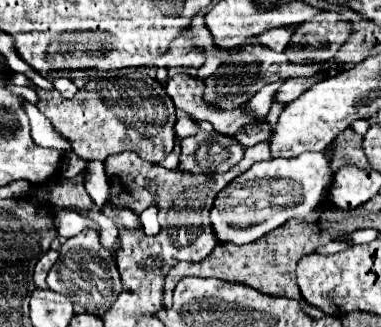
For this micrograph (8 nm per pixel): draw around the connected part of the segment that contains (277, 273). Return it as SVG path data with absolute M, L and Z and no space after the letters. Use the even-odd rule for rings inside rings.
M349 217L345 221L327 221L323 227L319 227L317 223L301 223L301 221L287 221L285 225L281 225L279 229L263 235L261 239L249 243L249 245L233 245L233 243L219 243L215 245L213 253L199 261L199 263L177 263L165 281L165 295L163 295L163 309L171 307L171 295L173 295L173 287L177 285L179 279L183 277L217 277L223 281L235 281L235 283L245 283L251 285L267 295L281 295L281 297L289 297L289 299L301 299L299 295L299 287L295 283L295 265L297 261L307 255L313 253L317 247L327 245L329 241L341 237L341 235L349 235L355 233L357 229L361 229L365 223L365 217ZM297 235L307 235L309 243L287 243L287 237L297 237Z

